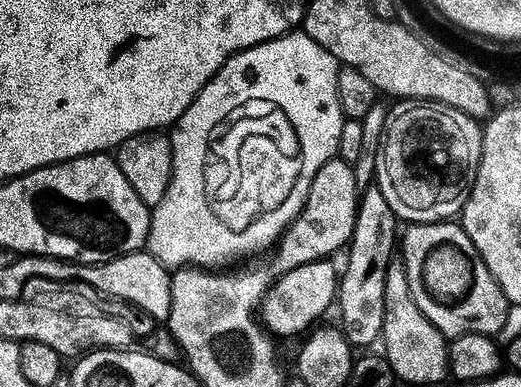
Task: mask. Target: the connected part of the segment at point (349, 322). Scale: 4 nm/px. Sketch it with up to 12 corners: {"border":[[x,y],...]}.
{"border":[[373,184],[360,195],[339,278],[350,346],[383,332],[387,268],[399,219]]}

